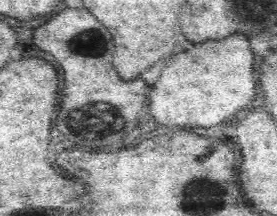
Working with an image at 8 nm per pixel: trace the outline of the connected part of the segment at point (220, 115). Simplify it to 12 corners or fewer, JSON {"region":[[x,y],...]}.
{"region":[[244,36],[174,54],[158,126],[216,126],[254,100]]}

